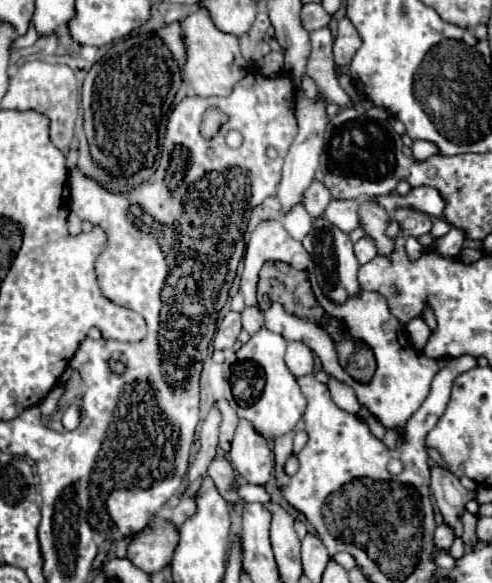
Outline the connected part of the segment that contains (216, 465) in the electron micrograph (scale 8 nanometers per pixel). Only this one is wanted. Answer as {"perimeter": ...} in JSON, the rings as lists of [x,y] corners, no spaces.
{"perimeter":[[[215,457],[209,467],[207,467],[207,473],[209,477],[215,481],[217,489],[223,493],[227,489],[233,487],[235,483],[235,473],[233,473],[233,467],[229,465],[229,461],[225,457]]]}

